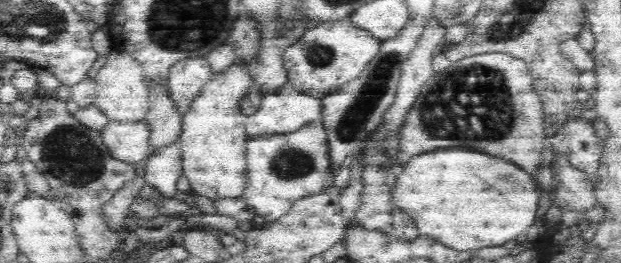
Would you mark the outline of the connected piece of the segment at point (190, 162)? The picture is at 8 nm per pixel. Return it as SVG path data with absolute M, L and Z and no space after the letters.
M235 62L228 69L215 73L212 80L204 86L200 96L193 100L191 108L182 116L182 132L177 140L182 154L182 174L190 182L193 193L212 201L240 197L248 184L245 147L249 138L245 132L246 116L241 112L240 102L253 86L249 75L251 66Z

